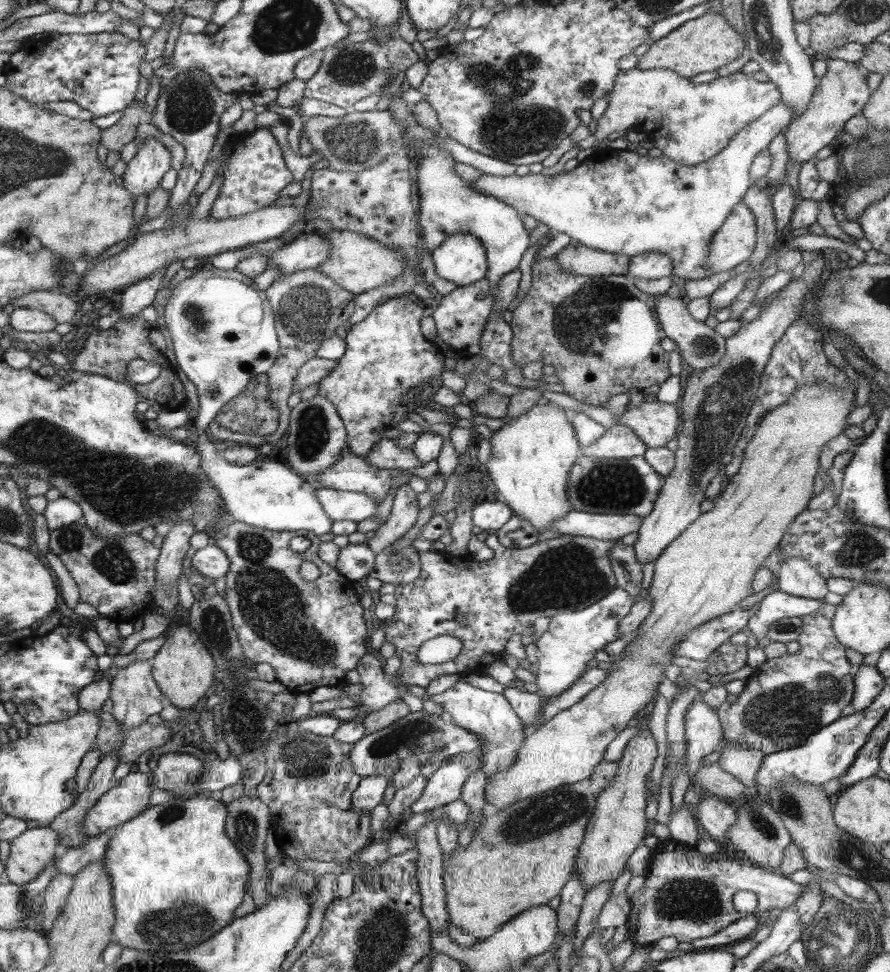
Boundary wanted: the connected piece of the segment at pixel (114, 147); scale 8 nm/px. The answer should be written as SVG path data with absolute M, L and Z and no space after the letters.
M134 100L134 104L125 109L125 115L115 125L102 130L101 146L105 152L121 152L126 144L134 141L137 137L135 126L138 126L140 116L147 111L146 102L140 104Z

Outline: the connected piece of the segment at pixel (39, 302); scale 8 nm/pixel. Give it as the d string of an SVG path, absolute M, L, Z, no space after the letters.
M34 291L12 298L10 301L15 308L31 308L49 313L57 324L70 322L78 312L78 304L66 294L54 291Z

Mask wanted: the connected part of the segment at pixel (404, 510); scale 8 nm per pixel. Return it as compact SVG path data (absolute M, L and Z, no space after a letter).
M408 483L402 485L396 492L388 520L375 530L373 537L367 539L368 546L375 554L386 550L414 526L420 510L417 494L413 492Z

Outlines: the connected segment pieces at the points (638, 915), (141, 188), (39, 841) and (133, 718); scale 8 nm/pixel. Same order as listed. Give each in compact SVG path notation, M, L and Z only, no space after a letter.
M660 839L660 844L649 854L648 867L642 888L632 894L628 914L629 938L643 947L673 936L678 943L692 943L698 938L713 936L726 926L744 918L732 903L739 890L750 890L757 896L756 914L763 918L777 908L786 911L801 898L805 886L792 881L779 871L758 867L739 856L736 860L714 860L676 839Z
M151 135L144 140L145 143L139 147L122 175L125 188L129 189L133 198L148 194L161 186L164 174L173 168L172 153L161 140Z
M49 826L27 828L10 842L4 880L20 885L34 880L59 855L60 839Z
M134 659L130 664L114 670L111 681L110 700L113 702L112 716L123 729L138 728L147 723L148 717L159 714L164 704L164 694L157 681L153 679L153 665L148 659Z

